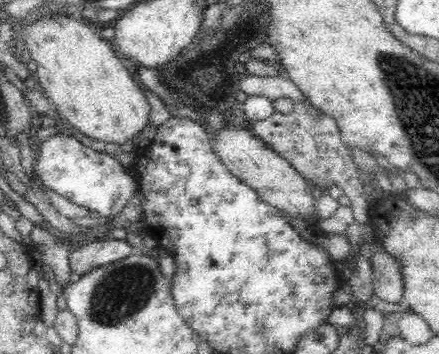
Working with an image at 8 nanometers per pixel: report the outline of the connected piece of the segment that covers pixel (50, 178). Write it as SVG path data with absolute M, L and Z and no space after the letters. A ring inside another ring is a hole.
M57 133L48 136L39 146L39 158L35 158L34 170L41 187L51 188L77 206L85 206L89 211L95 210L100 217L108 217L121 213L138 187L123 167L113 155L99 154L83 146L79 139Z

